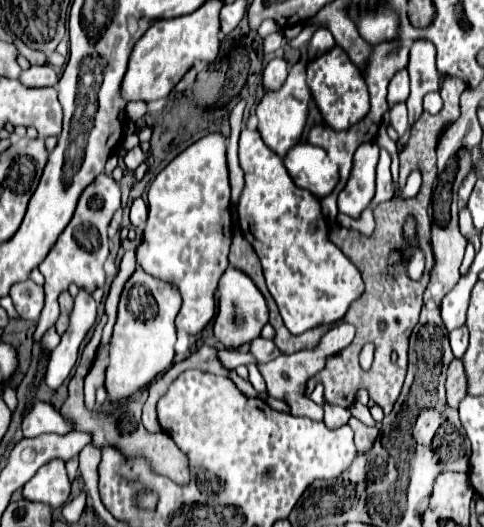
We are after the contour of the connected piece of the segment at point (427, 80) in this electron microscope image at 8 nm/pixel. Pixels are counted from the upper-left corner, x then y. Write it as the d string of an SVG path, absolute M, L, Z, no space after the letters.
M416 40L410 48L410 58L406 66L410 74L410 96L408 96L408 130L398 140L398 148L402 150L410 138L410 130L422 114L422 98L428 92L440 90L440 76L436 70L436 48L428 40Z

